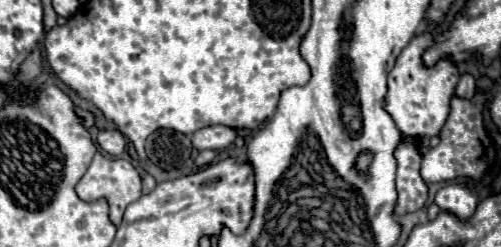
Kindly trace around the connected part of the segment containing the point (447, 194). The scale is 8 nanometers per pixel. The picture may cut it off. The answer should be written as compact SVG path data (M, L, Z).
M453 184L445 186L437 192L435 202L439 208L457 214L461 220L467 220L477 208L477 196L467 184Z

